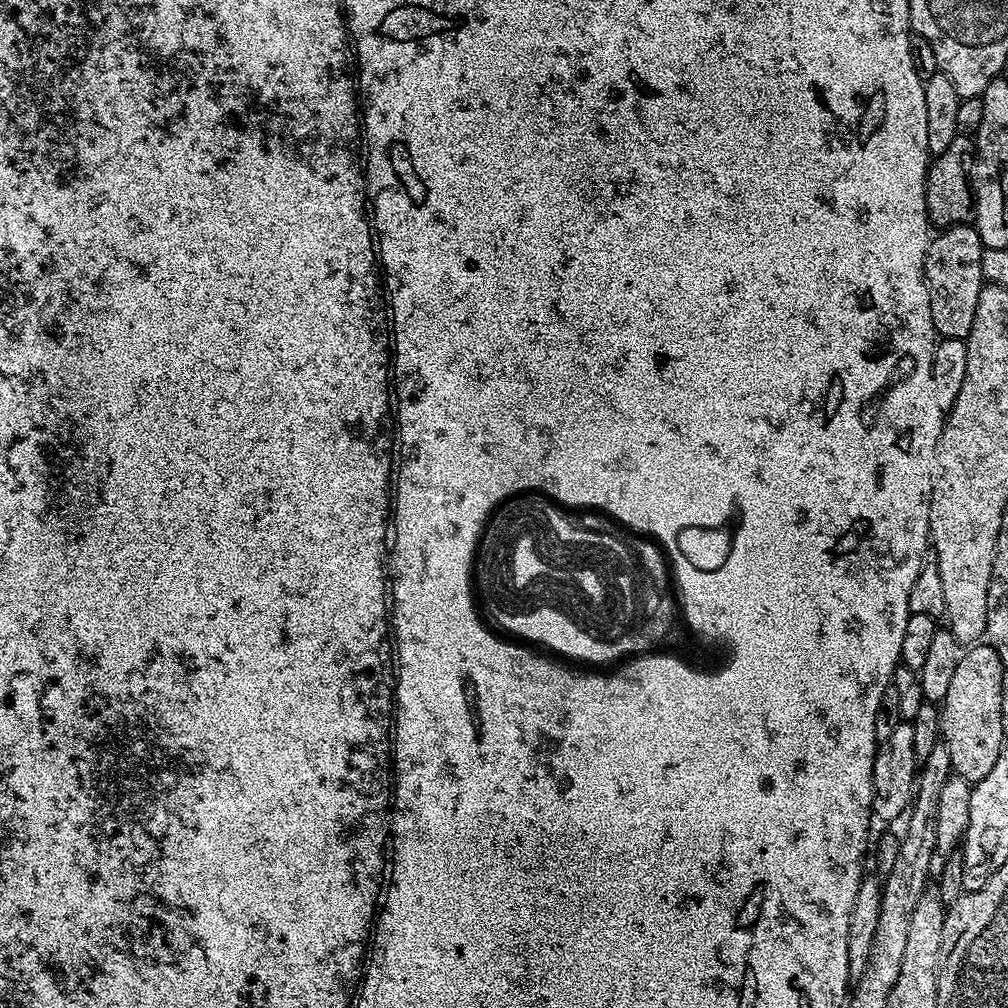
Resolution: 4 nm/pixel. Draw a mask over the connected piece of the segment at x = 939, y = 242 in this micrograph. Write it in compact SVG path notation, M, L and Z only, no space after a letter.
M971 223L953 224L951 228L937 231L928 241L924 259L924 281L928 287L932 321L943 339L967 341L974 326L978 294L986 283L982 270L984 250Z

